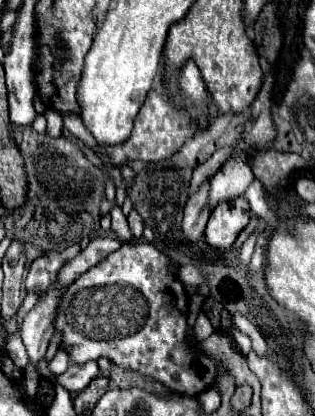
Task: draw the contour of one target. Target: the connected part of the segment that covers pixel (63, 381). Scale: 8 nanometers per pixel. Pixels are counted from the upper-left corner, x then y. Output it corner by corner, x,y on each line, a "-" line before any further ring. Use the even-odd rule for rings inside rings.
89,361
85,365
69,365
69,369
57,377
57,385
65,387
69,393
83,391
91,379
95,379
99,373
99,367
95,361

